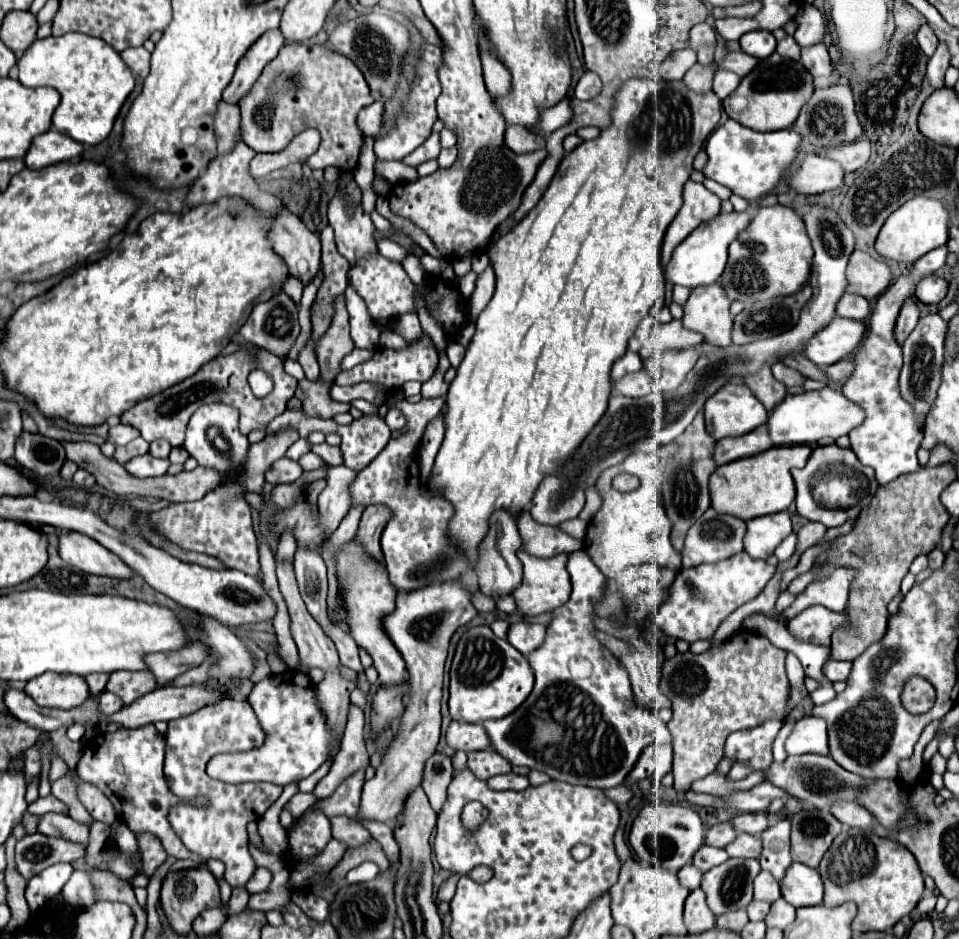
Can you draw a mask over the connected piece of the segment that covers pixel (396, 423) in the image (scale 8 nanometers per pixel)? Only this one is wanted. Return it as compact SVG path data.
M389 408L387 416L385 416L385 422L389 424L391 430L399 430L399 428L403 428L407 424L407 420L403 418L403 412L399 408Z

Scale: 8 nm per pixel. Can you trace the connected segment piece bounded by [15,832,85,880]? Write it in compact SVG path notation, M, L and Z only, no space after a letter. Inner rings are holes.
M39 832L25 836L15 846L17 870L27 880L57 862L75 862L83 856L85 846L79 846L77 842L63 842L61 838L47 838Z

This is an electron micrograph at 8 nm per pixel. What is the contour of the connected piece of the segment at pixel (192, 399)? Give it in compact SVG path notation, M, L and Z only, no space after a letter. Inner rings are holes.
M239 350L229 356L217 356L215 360L211 360L203 368L199 368L197 374L163 390L161 394L155 394L147 400L135 404L131 410L123 412L119 418L123 424L139 428L141 436L147 442L153 442L157 438L165 438L171 442L171 446L183 446L185 426L187 426L191 414L199 406L221 402L221 404L237 408L239 410L239 432L249 434L255 428L267 426L275 416L285 412L285 404L289 398L293 398L295 388L297 388L297 380L283 370L281 358L275 358L271 352L265 350L263 354L259 354L259 358L255 358L255 362L251 362L251 358L247 358L247 354L243 354L243 350ZM253 370L263 370L273 378L273 390L265 398L257 398L249 388L247 376Z

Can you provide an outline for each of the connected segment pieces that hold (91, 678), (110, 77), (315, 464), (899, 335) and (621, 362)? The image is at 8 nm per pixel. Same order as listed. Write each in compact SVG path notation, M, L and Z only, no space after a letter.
M89 674L89 676L85 676L85 680L89 684L91 694L99 694L101 690L105 690L105 684L109 680L109 674Z
M63 34L35 40L17 62L19 82L29 88L51 86L61 94L61 104L53 112L53 128L81 144L103 142L113 122L135 88L135 78L107 42L85 34Z
M309 452L309 454L305 454L305 456L301 456L301 458L299 458L299 464L301 464L301 468L303 468L303 470L307 470L307 472L309 472L309 470L317 470L317 468L319 468L319 466L323 466L325 462L323 462L317 454Z
M907 300L901 306L901 312L899 312L899 318L897 318L897 324L895 324L895 338L897 338L899 344L905 342L905 338L915 328L917 320L919 320L919 310L917 310L917 306L911 300Z
M627 350L619 360L615 360L615 364L611 368L611 378L613 380L619 380L627 372L635 372L635 370L641 370L641 368L643 368L643 360L639 358L639 354Z

